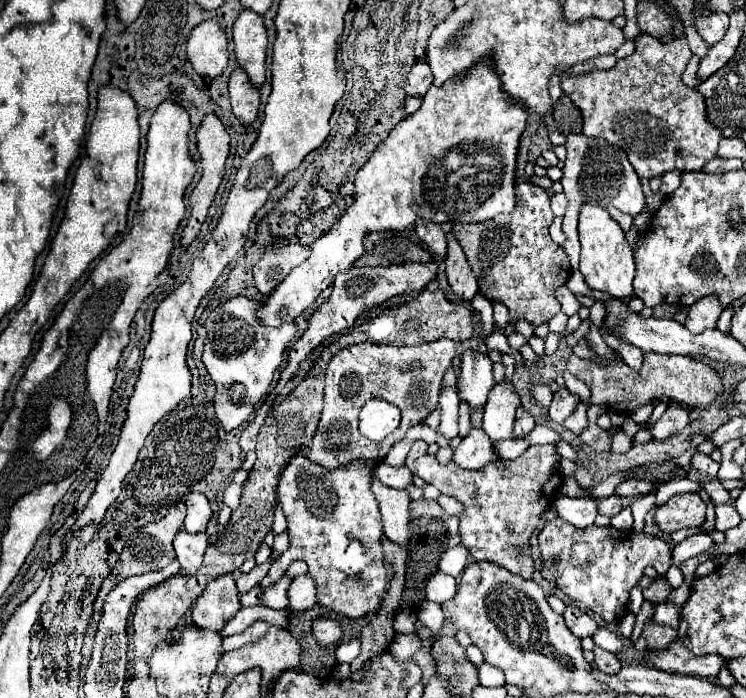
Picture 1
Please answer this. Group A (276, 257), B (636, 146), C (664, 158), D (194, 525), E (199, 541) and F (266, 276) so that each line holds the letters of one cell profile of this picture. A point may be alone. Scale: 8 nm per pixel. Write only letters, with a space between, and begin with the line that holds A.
A F
B C
D
E

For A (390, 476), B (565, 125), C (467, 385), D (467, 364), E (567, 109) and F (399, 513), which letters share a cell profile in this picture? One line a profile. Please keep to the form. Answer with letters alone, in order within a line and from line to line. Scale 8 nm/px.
A
B E
C D
F

